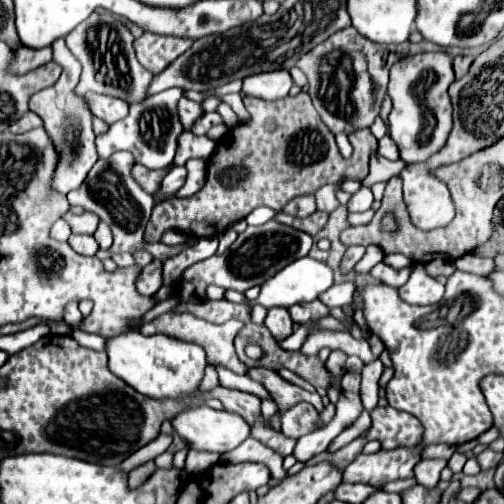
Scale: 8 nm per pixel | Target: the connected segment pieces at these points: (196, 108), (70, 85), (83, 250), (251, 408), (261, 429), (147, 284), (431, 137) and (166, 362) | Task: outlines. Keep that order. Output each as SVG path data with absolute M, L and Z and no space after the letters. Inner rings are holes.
M183 96L178 101L178 115L180 115L180 121L182 121L184 129L190 129L192 123L202 115L202 109L200 109L200 105L196 101Z
M64 39L54 41L52 49L54 49L54 61L62 67L62 75L60 75L56 85L42 89L40 93L36 93L30 99L30 111L34 111L38 117L42 117L44 129L46 129L46 133L50 133L50 137L60 153L60 161L58 161L56 175L54 175L54 189L60 193L68 193L68 191L78 189L82 185L88 171L98 161L98 153L96 153L96 145L94 145L96 135L92 131L90 109L88 109L84 97L74 95L74 87L80 79L78 61L72 57L70 49L66 49Z
M72 233L68 243L80 255L96 255L96 251L98 251L98 243L92 235L74 235Z
M216 387L210 393L204 393L204 399L208 397L216 397L224 403L226 411L234 411L238 415L242 415L246 419L248 425L252 425L262 413L260 413L260 399L256 395L250 393L242 393L242 391L234 391L234 389L226 389L226 387Z
M262 417L252 425L252 437L256 437L258 441L262 441L266 447L274 449L274 451L280 453L282 457L292 455L292 451L294 451L294 447L296 447L296 439L290 439L290 437L282 435L280 431L266 429Z
M152 261L150 265L146 265L136 281L136 289L142 295L154 295L162 285L162 261Z
M420 53L414 57L404 57L390 69L390 135L406 163L422 163L444 147L452 129L452 105L448 97L448 85L452 81L452 57L446 53Z
M128 331L124 335L108 339L106 345L108 367L110 371L124 379L138 393L144 393L152 399L188 399L190 407L198 407L204 403L200 381L206 369L206 353L202 347L186 341L178 341L166 335L142 335L138 331Z

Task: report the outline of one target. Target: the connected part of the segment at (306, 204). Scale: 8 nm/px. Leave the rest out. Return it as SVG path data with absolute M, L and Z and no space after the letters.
M312 193L296 197L284 207L284 213L294 217L308 217L312 211L316 211L316 197Z

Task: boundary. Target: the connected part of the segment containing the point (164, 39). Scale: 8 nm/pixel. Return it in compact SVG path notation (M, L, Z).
M144 31L142 37L134 39L134 51L138 61L152 73L162 73L170 61L178 59L186 49L194 45L194 39L172 37L172 35L158 35Z

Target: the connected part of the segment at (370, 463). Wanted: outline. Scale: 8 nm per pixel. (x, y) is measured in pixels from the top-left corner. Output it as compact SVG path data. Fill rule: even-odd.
M398 447L394 451L378 451L372 455L360 453L344 471L342 483L368 483L380 487L386 481L412 477L412 467L420 461L420 449Z

